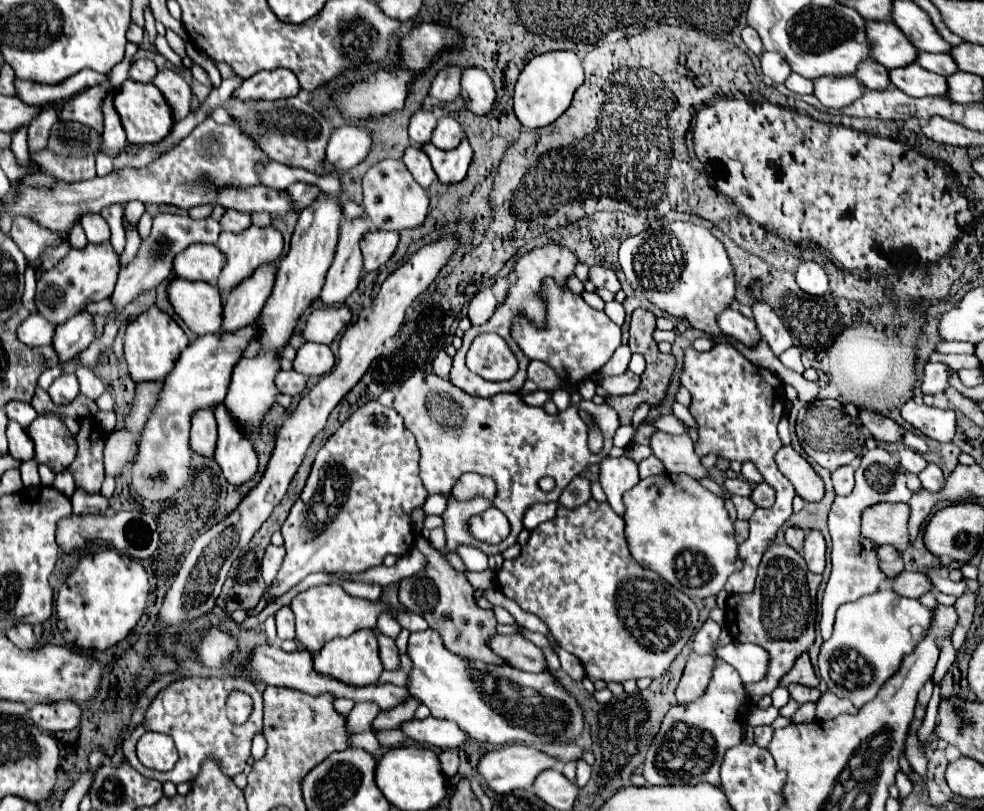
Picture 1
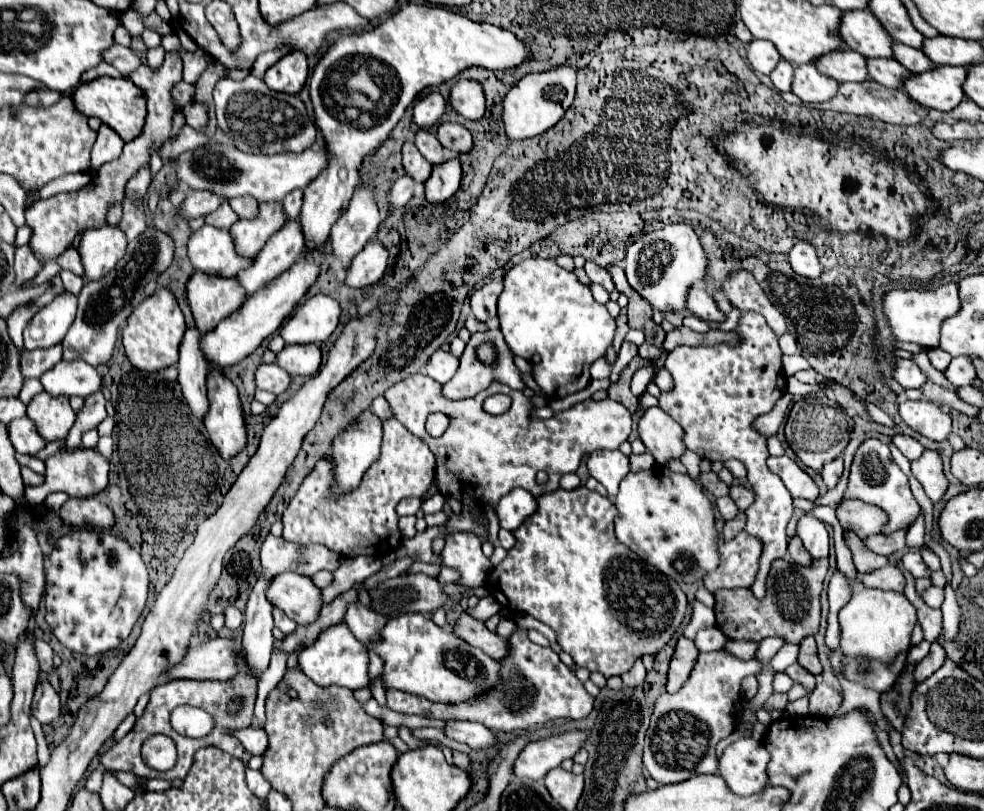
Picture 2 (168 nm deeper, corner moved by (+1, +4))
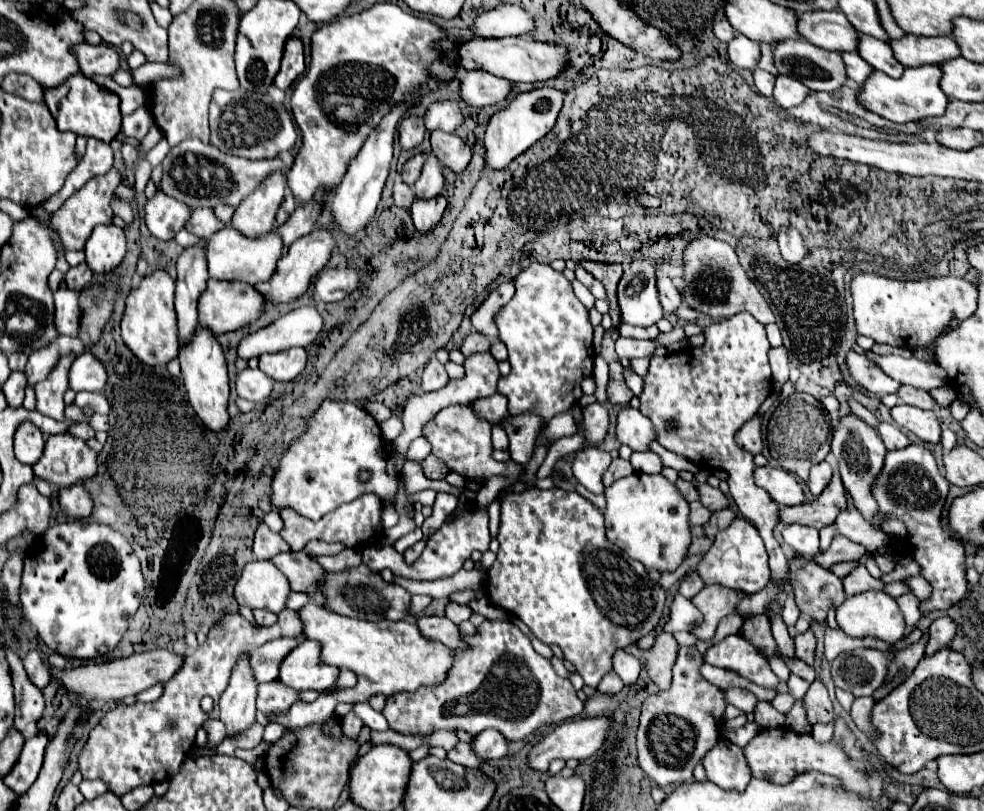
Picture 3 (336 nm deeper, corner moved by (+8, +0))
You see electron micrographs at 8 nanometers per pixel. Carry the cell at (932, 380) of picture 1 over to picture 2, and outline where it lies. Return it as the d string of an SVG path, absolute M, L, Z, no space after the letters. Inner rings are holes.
M897 360L897 370L893 372L893 378L903 388L921 388L927 382L927 374L913 362L913 360Z

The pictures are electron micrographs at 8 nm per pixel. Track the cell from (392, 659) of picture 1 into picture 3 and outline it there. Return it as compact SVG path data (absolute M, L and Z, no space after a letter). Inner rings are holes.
M284 552L270 558L270 562L288 578L290 588L294 592L308 592L310 600L314 604L324 606L324 596L316 590L316 584L326 572L322 566L318 566L314 560L308 558L308 554L302 552Z

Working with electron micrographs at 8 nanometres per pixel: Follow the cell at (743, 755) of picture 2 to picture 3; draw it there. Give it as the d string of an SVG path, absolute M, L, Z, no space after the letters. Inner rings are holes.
M720 738L718 744L708 750L702 764L706 778L710 782L716 782L724 790L744 790L744 786L748 786L752 778L752 774L748 772L748 764L744 762L742 748L724 738Z

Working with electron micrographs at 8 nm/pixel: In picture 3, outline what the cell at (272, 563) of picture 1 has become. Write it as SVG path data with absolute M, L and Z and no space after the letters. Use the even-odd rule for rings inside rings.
M264 522L258 524L256 532L254 532L254 556L258 560L270 560L272 556L280 554L280 552L288 552L290 546L286 544L286 540L272 532Z

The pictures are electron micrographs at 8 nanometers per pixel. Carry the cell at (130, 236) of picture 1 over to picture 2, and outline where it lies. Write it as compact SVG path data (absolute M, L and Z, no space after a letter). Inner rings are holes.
M150 165L142 166L141 170L131 178L125 186L125 194L131 200L143 200L152 181Z

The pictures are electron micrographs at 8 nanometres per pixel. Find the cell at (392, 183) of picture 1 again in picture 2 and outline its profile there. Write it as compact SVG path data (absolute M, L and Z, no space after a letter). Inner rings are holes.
M407 174L399 176L399 178L391 184L389 194L387 194L387 206L389 206L389 210L405 208L407 202L413 198L413 186L415 186L415 182L413 182L411 176L407 176Z

